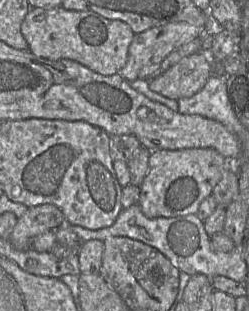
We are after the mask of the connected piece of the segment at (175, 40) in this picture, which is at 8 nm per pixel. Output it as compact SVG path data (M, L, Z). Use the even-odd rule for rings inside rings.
M187 22L168 23L163 26L153 27L134 35L129 47L128 58L119 74L128 82L137 79L152 79L160 74L155 74L159 64L176 48L198 37L205 31L205 27L198 27Z

